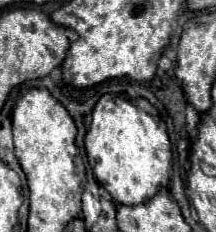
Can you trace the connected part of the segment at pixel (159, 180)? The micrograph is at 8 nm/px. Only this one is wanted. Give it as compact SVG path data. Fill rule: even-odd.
M104 94L92 112L92 124L86 134L86 152L94 178L118 204L144 204L168 186L172 168L170 138L164 120L144 98L126 100L118 94Z

